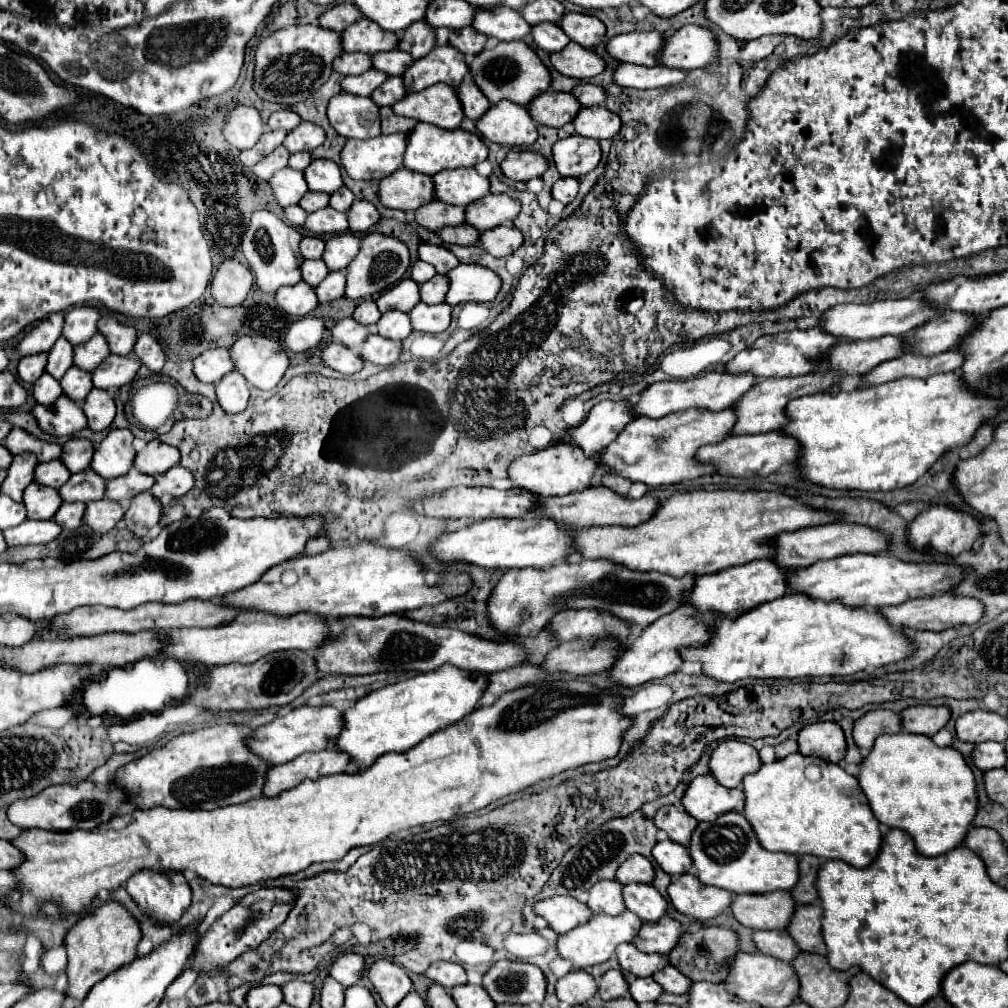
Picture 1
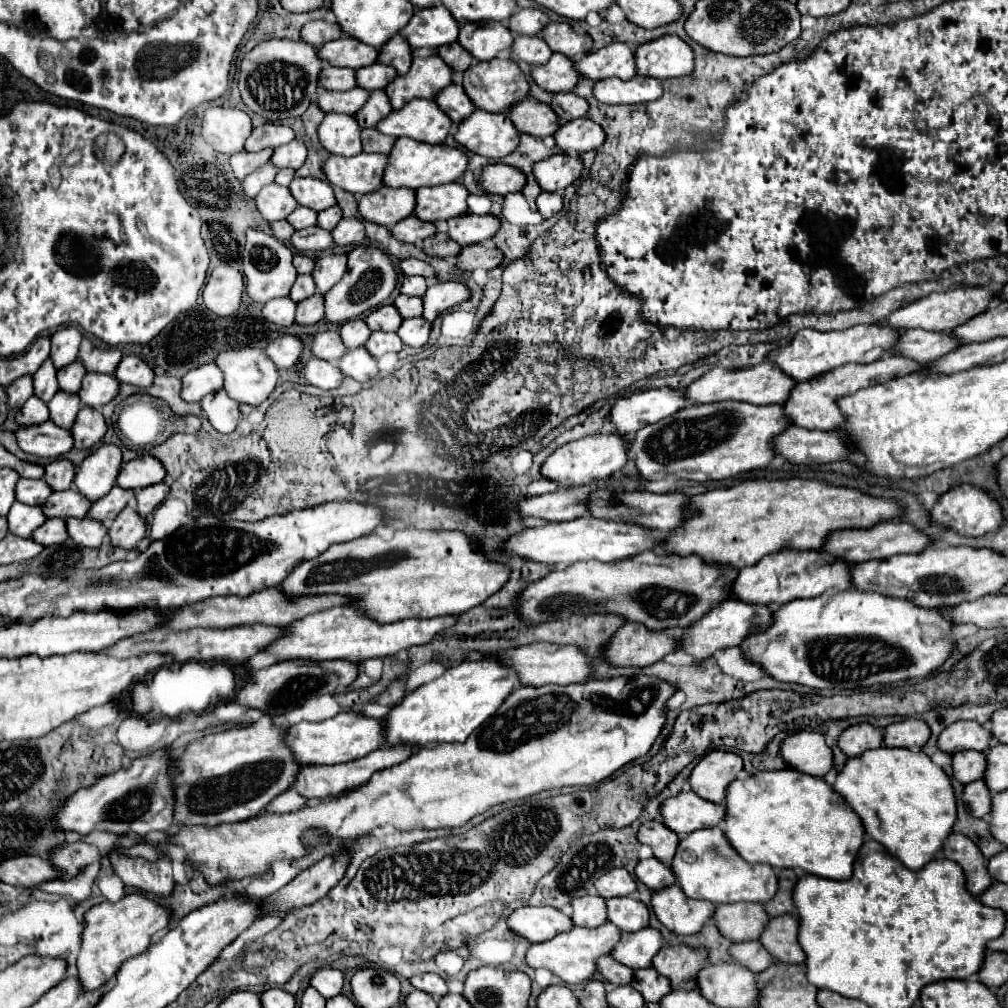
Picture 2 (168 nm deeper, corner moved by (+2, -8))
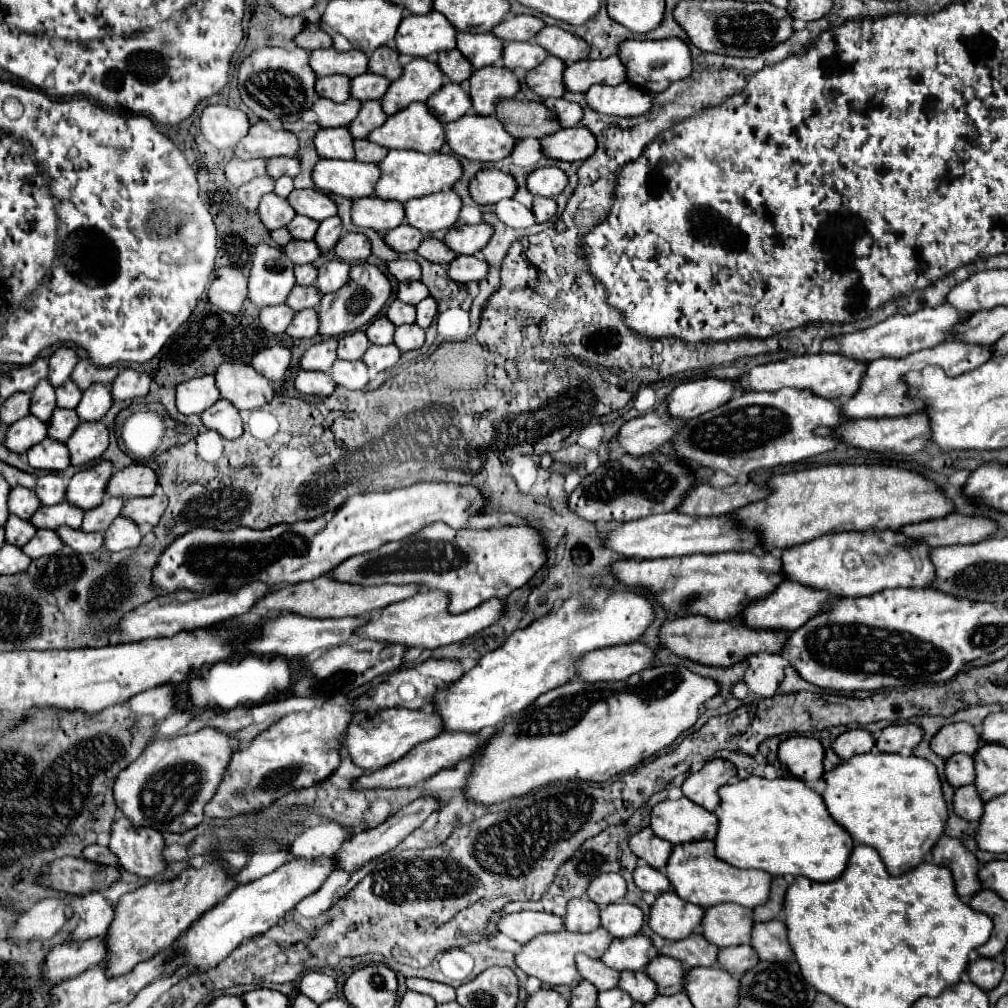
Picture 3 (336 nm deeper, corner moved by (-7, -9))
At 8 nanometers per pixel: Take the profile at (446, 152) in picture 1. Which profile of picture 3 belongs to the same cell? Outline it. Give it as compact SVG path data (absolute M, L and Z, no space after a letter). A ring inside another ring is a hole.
M391 149L387 157L379 163L379 167L381 167L381 179L375 185L375 195L381 199L397 199L401 203L413 197L423 197L435 191L451 189L463 177L463 167L457 161L457 157L439 151L419 153L413 149Z

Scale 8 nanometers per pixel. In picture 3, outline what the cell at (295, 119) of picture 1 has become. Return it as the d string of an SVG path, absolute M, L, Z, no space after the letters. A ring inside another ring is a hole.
M267 121L255 123L247 137L243 137L235 147L235 155L239 159L271 159L275 155L297 155L297 151L297 135L281 127L271 127Z

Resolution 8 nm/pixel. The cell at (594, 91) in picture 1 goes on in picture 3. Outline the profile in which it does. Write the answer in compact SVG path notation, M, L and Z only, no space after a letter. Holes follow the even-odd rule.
M545 99L543 101L559 119L561 127L575 127L579 125L579 121L583 119L583 107L579 107L577 103L573 101L567 101L567 99Z

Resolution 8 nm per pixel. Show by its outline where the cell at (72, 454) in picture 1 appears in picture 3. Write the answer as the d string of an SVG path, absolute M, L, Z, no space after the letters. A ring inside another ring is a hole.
M55 473L43 475L43 477L37 479L35 493L39 495L39 499L41 499L43 505L55 505L55 503L61 503L61 501L65 499L65 493L67 493L65 479L59 477L59 475L55 475Z

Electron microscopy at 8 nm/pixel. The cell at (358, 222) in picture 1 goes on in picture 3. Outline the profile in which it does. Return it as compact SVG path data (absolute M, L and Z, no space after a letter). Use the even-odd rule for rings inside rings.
M345 233L335 245L335 253L347 263L359 263L371 255L371 241L363 233Z

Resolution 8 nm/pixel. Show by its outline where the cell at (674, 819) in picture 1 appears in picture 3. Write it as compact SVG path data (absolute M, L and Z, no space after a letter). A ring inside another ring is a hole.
M645 827L631 837L631 851L657 869L663 869L667 865L671 849L673 845L665 839L659 839L651 827Z

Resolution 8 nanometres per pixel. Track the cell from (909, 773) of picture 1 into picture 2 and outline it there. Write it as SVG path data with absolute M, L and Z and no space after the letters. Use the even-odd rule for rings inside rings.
M880 746L848 758L832 790L860 816L864 832L910 870L920 870L940 852L956 822L950 778L920 750Z

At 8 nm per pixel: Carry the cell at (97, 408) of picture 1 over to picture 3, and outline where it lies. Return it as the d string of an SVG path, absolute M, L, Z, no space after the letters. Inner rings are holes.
M103 421L95 423L79 423L79 427L73 431L73 435L67 441L71 463L73 465L85 465L97 457L103 455L103 451L109 445L109 429Z

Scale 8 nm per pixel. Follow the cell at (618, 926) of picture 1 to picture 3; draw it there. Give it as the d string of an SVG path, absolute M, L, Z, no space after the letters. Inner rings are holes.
M599 927L599 931L591 933L571 933L571 931L559 931L559 933L547 933L547 935L537 935L531 943L523 945L523 949L517 953L517 965L527 973L537 979L541 979L545 985L575 985L581 981L577 965L575 965L575 955L585 953L589 957L599 959L607 947L611 945L613 935L605 929Z

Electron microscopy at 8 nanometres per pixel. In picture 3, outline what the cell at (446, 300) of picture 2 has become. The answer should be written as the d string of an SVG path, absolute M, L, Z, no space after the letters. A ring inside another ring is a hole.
M427 297L417 305L417 325L419 327L427 329L433 323L435 315L437 315L437 301L433 297Z

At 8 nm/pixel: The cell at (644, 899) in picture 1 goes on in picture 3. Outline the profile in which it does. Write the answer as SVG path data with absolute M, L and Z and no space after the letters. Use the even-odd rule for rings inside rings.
M615 903L601 909L601 925L613 937L637 935L643 927L643 911L631 903Z

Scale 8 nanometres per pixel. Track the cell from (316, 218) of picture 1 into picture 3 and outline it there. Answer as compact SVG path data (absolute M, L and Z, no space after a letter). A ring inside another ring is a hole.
M293 239L287 247L285 247L289 259L295 263L295 265L305 265L305 263L315 263L315 259L319 259L321 255L321 249L319 245L315 243L315 239L311 241L297 241Z

